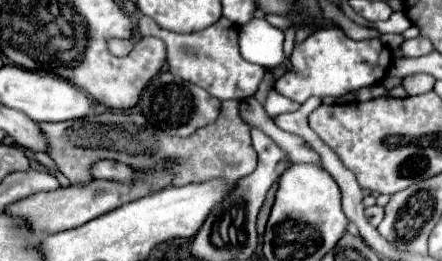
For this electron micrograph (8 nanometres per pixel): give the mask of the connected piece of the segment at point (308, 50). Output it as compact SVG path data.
M322 27L312 35L308 35L306 41L294 45L290 57L292 69L290 73L282 75L276 81L274 89L296 103L304 103L312 95L340 97L360 87L380 83L386 77L386 69L390 67L390 61L392 61L392 53L380 43L380 39L352 41L338 27Z

